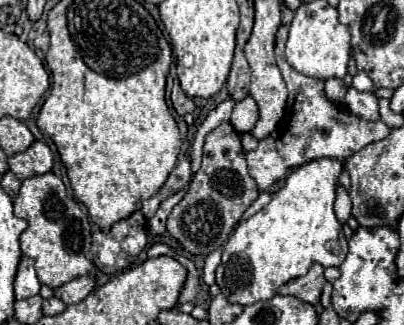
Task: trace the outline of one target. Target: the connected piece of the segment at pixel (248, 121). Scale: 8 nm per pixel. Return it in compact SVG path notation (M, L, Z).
M246 96L244 100L236 102L232 116L230 116L230 122L232 122L232 126L236 128L238 134L250 132L254 128L256 120L258 120L258 106L256 106L252 96Z

